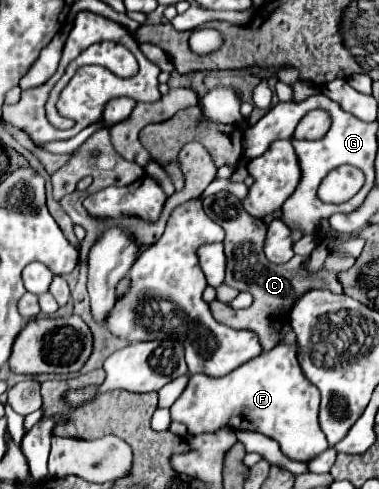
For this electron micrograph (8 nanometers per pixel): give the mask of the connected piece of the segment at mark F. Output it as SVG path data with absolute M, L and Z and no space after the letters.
M277 344L275 348L251 358L247 364L241 364L233 372L221 378L207 378L203 374L193 374L185 392L171 406L171 420L187 426L191 434L215 432L221 426L231 426L233 430L255 430L279 442L281 450L297 462L307 462L319 452L327 450L327 438L317 422L319 412L319 390L303 376L297 362L297 346L295 344Z

